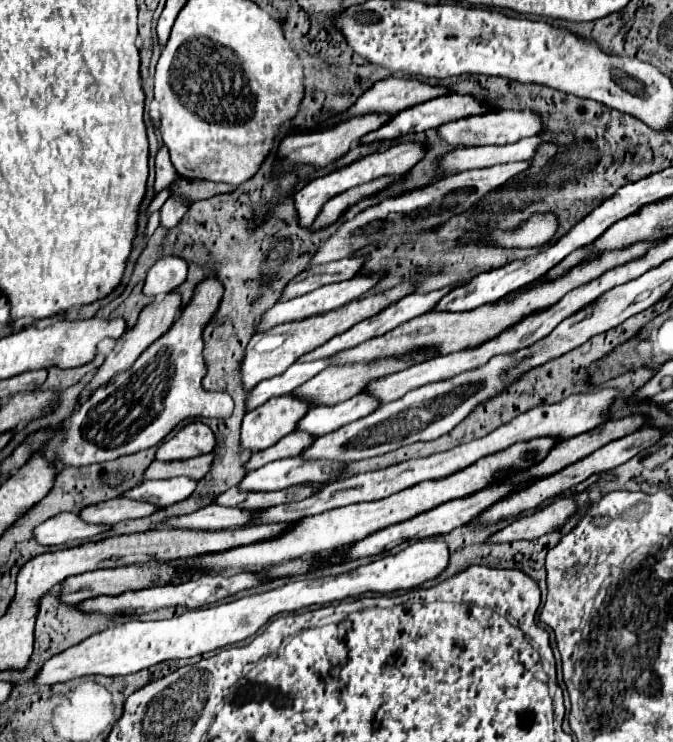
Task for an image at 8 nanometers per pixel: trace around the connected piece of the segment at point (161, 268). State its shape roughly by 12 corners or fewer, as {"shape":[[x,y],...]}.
{"shape":[[163,255],[147,273],[143,293],[161,297],[187,277],[187,263]]}

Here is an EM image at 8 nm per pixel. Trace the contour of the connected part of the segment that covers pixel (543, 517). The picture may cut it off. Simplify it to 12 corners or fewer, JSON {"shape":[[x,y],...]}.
{"shape":[[571,497],[521,517],[495,533],[491,543],[539,539],[577,513]]}

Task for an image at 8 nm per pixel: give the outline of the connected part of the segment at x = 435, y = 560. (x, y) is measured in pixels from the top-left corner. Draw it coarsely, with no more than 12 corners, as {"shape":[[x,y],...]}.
{"shape":[[421,539],[167,621],[127,621],[51,657],[35,685],[131,675],[257,633],[273,615],[415,589],[449,547]]}

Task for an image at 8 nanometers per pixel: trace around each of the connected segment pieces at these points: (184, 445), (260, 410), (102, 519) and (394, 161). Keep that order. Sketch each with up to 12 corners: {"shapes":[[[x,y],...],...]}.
{"shapes":[[[201,421],[163,441],[157,459],[211,453],[215,433]],[[295,395],[269,399],[241,425],[241,449],[263,451],[309,411]],[[119,497],[85,507],[87,523],[149,517],[161,505]],[[419,141],[397,143],[315,179],[295,195],[309,227],[335,195],[383,175],[403,175],[425,157]]]}

